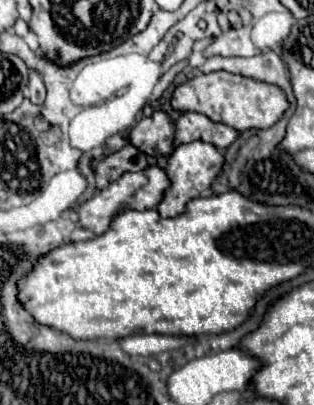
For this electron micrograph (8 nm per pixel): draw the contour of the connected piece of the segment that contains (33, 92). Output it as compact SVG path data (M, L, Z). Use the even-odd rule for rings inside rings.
M31 72L29 74L29 86L27 86L27 96L33 104L43 104L45 100L45 86L43 86L43 80L37 72Z

